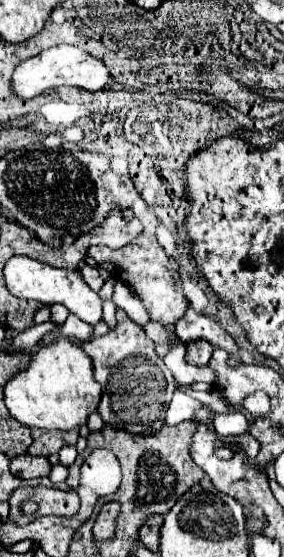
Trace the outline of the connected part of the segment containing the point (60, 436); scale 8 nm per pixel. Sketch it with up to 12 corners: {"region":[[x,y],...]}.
{"region":[[78,429],[48,431],[32,441],[28,453],[46,457],[76,443]]}

